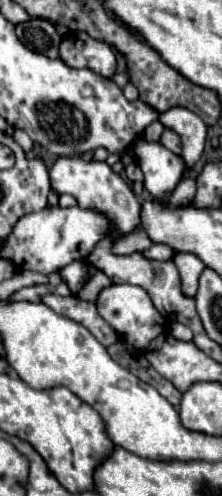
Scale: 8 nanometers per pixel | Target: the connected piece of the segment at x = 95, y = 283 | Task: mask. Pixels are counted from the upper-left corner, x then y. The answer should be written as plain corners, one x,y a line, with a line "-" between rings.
97,270
97,272
89,278
89,282
83,286
83,290
81,290
77,296
83,298
83,300
89,300
89,302
95,302
97,294
99,294
103,288
107,288
109,284
111,284
111,280
109,280
101,270

